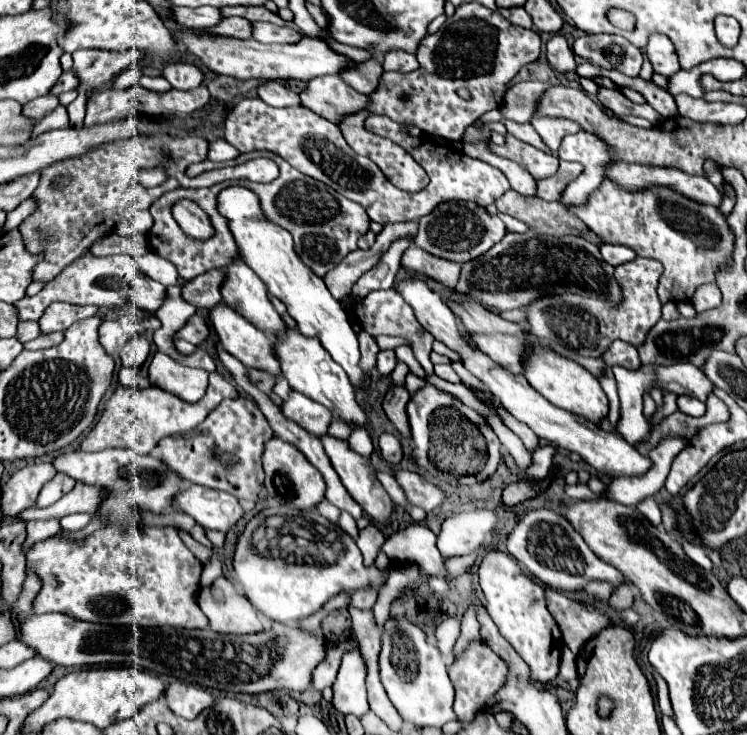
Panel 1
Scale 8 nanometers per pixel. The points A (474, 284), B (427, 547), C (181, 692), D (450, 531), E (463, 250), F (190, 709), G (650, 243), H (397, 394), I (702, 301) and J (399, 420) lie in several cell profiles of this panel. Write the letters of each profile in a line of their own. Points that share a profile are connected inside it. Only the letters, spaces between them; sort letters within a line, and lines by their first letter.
A
B
C F
D
E
G
H J
I

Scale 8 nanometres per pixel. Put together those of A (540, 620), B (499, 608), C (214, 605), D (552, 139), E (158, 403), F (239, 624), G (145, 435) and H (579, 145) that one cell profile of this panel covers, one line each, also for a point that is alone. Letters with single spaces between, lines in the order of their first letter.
A B
C F
D
E G
H

